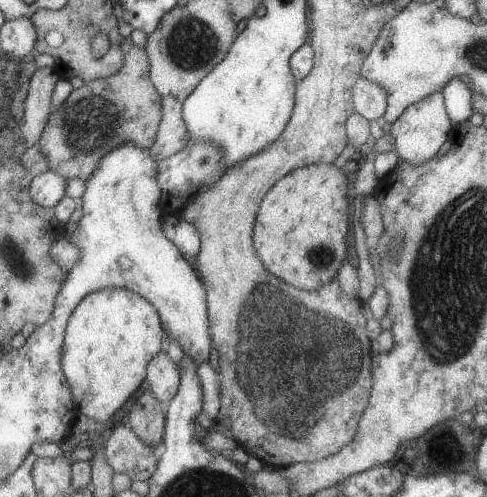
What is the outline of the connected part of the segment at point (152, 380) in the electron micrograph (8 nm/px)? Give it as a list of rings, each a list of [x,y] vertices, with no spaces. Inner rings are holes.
[[[164,349],[149,360],[145,378],[148,392],[159,403],[169,403],[177,393],[180,382],[178,368],[167,357]]]

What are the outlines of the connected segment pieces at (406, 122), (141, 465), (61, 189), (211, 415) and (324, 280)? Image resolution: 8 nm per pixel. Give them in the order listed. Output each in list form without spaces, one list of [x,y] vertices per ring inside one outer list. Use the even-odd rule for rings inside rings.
[[[441,92],[420,99],[405,108],[404,112],[391,123],[390,136],[393,137],[395,152],[404,162],[419,165],[436,156],[437,150],[448,140],[453,128],[447,117]]]
[[[121,425],[107,431],[102,452],[113,473],[125,474],[133,481],[146,481],[155,471],[163,450],[162,442],[149,448],[130,432],[127,425]]]
[[[51,170],[32,178],[28,187],[29,197],[33,203],[42,208],[55,207],[65,195],[67,180]]]
[[[206,361],[196,366],[196,376],[202,393],[202,414],[211,421],[217,421],[221,388],[218,372],[215,372]]]
[[[333,164],[308,165],[285,174],[267,190],[259,204],[252,229],[253,251],[264,270],[299,290],[318,290],[336,278],[347,254],[350,204],[347,203],[345,173],[345,169],[337,169]]]

